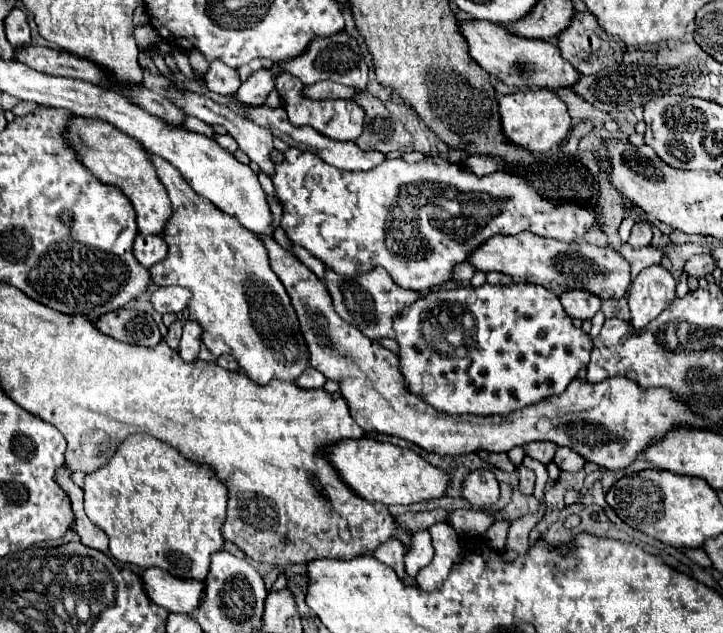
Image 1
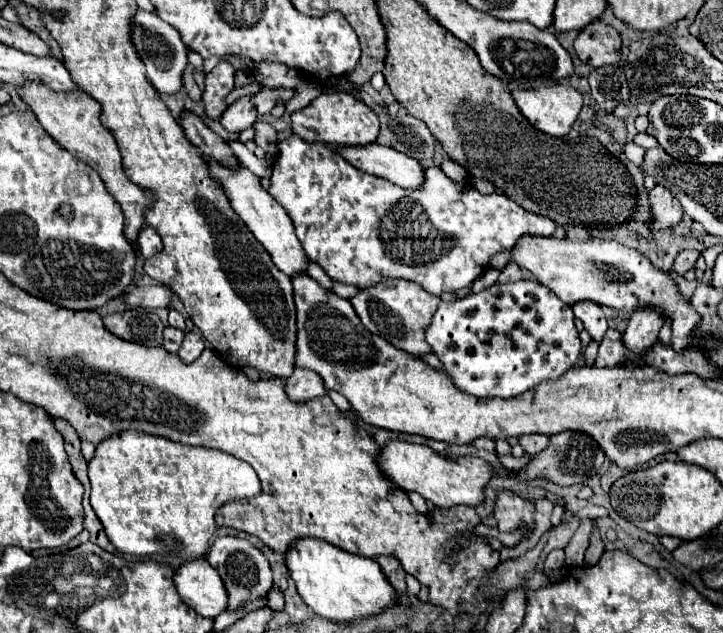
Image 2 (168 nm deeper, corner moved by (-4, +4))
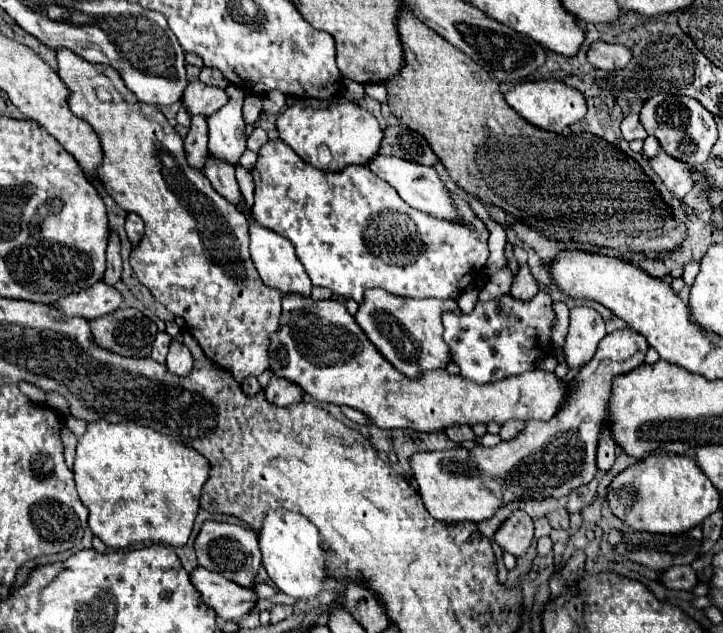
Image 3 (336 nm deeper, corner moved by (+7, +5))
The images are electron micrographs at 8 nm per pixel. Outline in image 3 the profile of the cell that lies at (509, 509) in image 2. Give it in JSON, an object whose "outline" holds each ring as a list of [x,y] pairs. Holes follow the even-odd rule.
{"outline":[[[515,511],[495,533],[495,541],[511,555],[521,557],[533,541],[533,521],[525,511]]]}

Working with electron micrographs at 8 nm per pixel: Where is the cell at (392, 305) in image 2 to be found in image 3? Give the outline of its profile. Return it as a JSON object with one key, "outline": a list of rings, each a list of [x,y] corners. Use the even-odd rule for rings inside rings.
{"outline":[[[371,289],[369,293],[365,293],[365,305],[359,307],[355,321],[357,325],[363,329],[363,333],[367,335],[367,339],[377,347],[377,351],[401,373],[405,373],[411,379],[419,379],[425,371],[429,369],[443,369],[451,363],[451,351],[449,345],[443,341],[443,323],[441,323],[441,315],[445,311],[451,313],[459,313],[461,309],[457,307],[457,301],[437,301],[437,299],[405,299],[405,297],[397,297],[391,293],[385,293],[385,289]]]}

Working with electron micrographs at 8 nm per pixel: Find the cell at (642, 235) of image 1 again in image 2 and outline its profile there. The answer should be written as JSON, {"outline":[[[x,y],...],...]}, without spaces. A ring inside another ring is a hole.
{"outline":[[[654,186],[654,190],[648,194],[648,204],[650,204],[650,220],[648,220],[648,230],[650,232],[660,232],[664,228],[672,228],[682,220],[682,210],[676,206],[676,198],[672,198],[670,190],[664,190],[662,186]]]}

